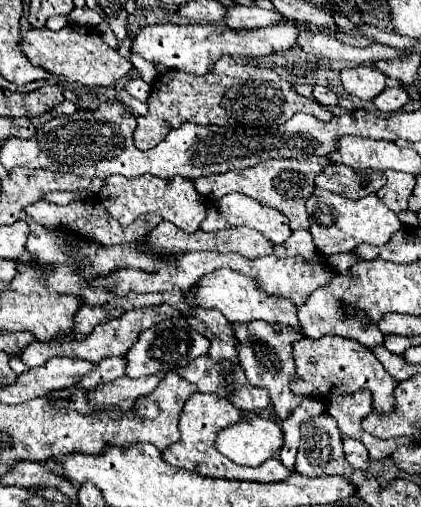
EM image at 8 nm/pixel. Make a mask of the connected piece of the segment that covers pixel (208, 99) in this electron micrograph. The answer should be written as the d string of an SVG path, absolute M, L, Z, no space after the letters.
M231 56L219 58L207 76L187 74L183 70L171 70L159 74L151 84L151 96L147 98L149 114L137 118L135 146L139 150L151 150L165 140L167 132L183 122L193 124L219 124L219 126L281 126L293 114L307 112L317 120L331 120L333 114L319 102L297 94L287 80L277 76L273 70L261 70L255 66L239 66Z

